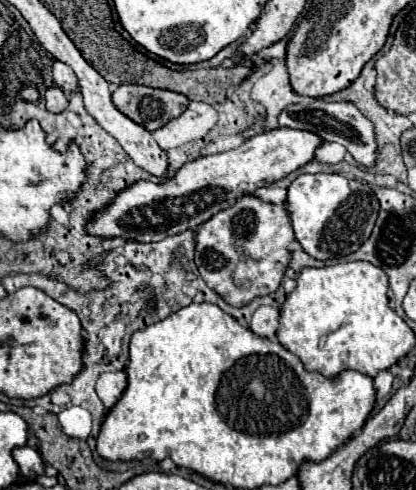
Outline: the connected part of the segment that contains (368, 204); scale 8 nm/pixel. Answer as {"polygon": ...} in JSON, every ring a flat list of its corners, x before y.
{"polygon":[[338,173,298,175,290,183,286,197,286,209,290,213,296,241,318,261,348,257,354,253,370,237,378,217,378,207,380,203,370,185]]}

